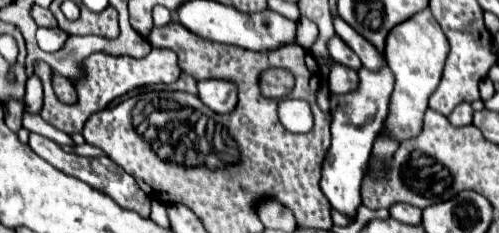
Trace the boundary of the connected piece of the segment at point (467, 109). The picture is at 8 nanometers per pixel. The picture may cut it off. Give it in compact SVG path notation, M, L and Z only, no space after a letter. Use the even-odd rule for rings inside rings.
M459 104L459 108L455 108L453 114L449 116L449 122L453 126L467 126L467 124L471 124L471 120L473 120L471 104Z

